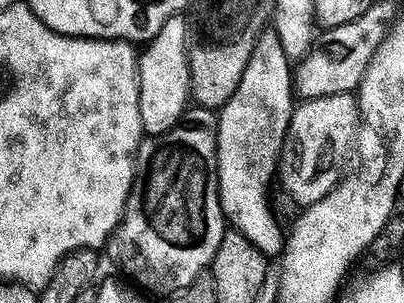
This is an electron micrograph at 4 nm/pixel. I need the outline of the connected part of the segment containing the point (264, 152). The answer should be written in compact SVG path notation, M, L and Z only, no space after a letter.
M265 31L260 34L260 38L254 43L253 54L250 55L249 62L246 63L246 69L242 73L241 82L238 83L237 89L230 95L227 102L218 109L216 118L216 181L220 184L220 206L224 212L225 222L231 228L238 230L242 235L246 235L246 239L250 239L250 243L254 243L254 247L258 247L258 251L262 251L265 257L276 259L284 252L284 243L286 240L283 230L280 231L280 225L276 222L276 217L272 214L272 209L268 206L268 183L273 182L274 176L277 174L280 164L280 152L284 146L284 136L288 130L288 124L292 118L292 110L294 108L294 69L290 64L286 51L282 51L282 43L278 39L275 31Z

